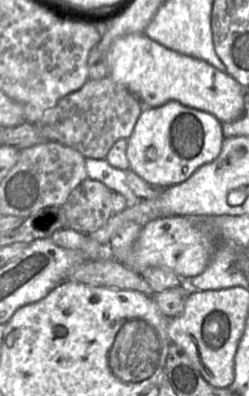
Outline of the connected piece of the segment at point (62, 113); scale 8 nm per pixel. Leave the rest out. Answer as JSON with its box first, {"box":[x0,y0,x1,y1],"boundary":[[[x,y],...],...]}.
{"box":[35,75,143,159],"boundary":[[[108,75],[99,80],[88,79],[82,88],[46,110],[35,124],[46,141],[69,146],[85,158],[105,159],[117,140],[130,137],[142,110],[143,106],[135,95]]]}

